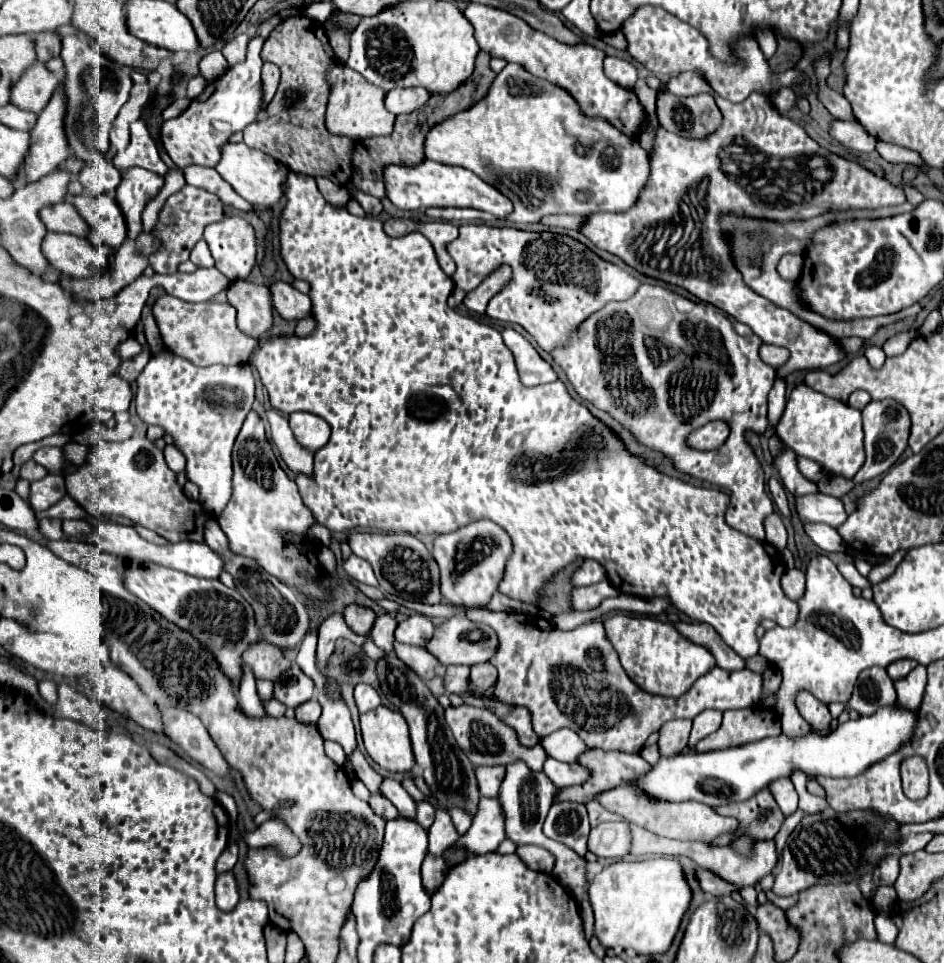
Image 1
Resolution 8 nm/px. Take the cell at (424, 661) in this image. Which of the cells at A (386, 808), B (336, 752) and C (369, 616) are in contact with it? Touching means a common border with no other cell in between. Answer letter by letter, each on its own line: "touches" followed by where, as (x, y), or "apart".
A: apart
B: apart
C: apart

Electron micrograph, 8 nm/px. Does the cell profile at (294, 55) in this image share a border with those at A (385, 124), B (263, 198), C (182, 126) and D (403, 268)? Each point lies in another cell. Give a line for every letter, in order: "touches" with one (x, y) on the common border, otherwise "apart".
A: touches (327, 105)
B: touches (268, 155)
C: touches (258, 120)
D: touches (303, 173)

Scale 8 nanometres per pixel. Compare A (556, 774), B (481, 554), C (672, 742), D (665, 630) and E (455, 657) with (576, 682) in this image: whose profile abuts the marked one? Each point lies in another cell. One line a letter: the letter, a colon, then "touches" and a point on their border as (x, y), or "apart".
A: touches (586, 780)
B: touches (476, 607)
C: touches (680, 718)
D: touches (634, 681)
E: touches (490, 627)

